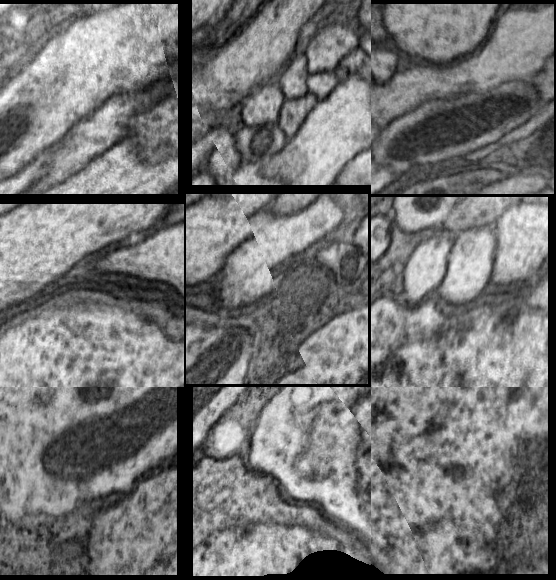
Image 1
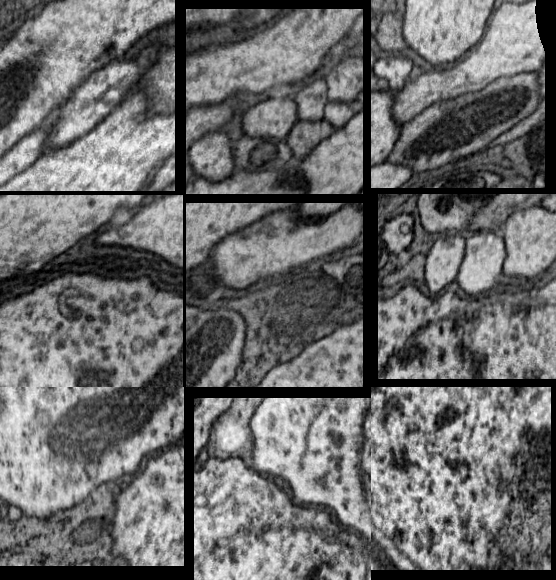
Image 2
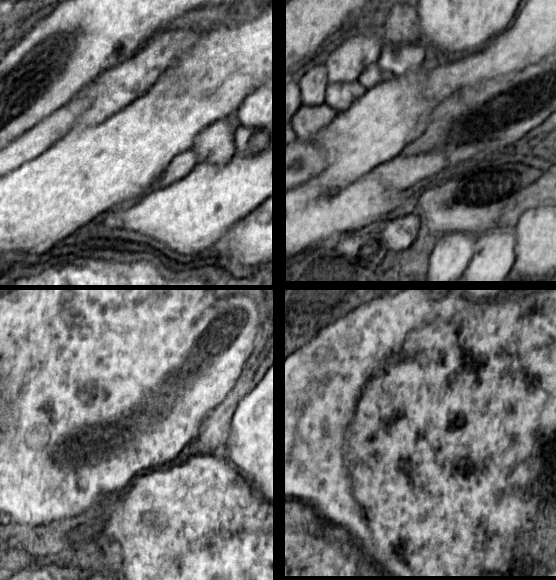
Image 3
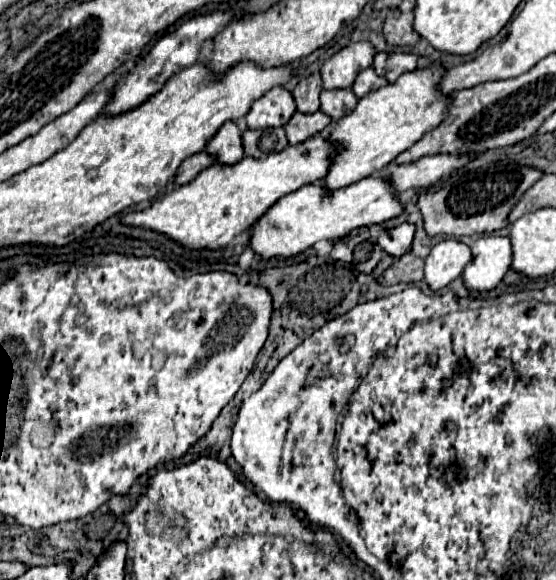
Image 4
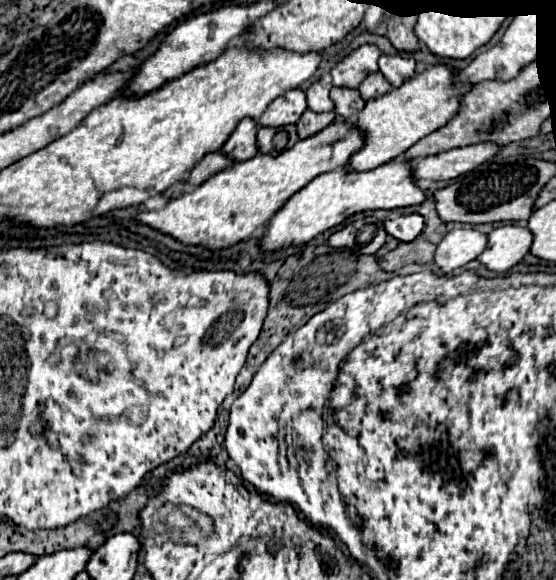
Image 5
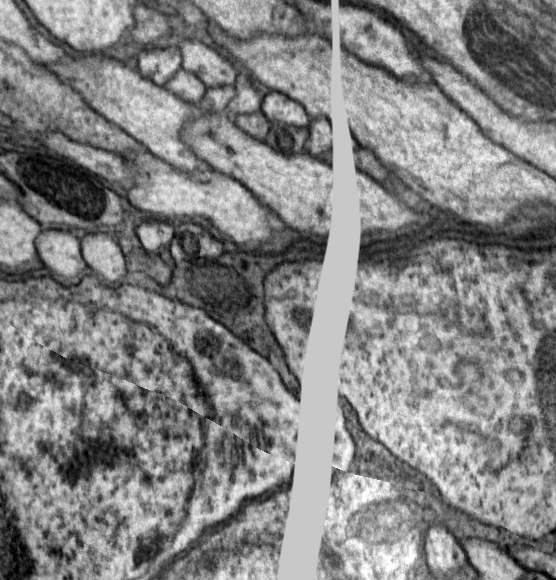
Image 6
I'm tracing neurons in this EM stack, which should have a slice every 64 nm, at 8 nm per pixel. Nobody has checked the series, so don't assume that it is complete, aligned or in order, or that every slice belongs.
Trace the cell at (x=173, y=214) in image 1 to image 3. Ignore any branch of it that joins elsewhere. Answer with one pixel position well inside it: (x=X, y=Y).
(x=183, y=164)

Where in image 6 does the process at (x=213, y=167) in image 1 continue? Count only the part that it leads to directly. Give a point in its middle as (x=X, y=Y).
(x=320, y=138)

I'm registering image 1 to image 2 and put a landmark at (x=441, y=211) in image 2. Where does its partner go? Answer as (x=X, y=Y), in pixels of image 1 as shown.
(x=425, y=206)

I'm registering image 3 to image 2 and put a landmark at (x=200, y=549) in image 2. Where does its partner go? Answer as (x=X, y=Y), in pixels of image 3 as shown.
(x=176, y=543)

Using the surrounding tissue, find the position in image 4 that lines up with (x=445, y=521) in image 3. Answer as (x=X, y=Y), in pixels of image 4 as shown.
(x=438, y=525)

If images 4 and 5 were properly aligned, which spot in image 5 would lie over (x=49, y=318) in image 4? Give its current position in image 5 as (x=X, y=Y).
(x=38, y=309)

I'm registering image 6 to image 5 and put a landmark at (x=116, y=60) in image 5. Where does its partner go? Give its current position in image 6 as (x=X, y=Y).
(x=453, y=67)

